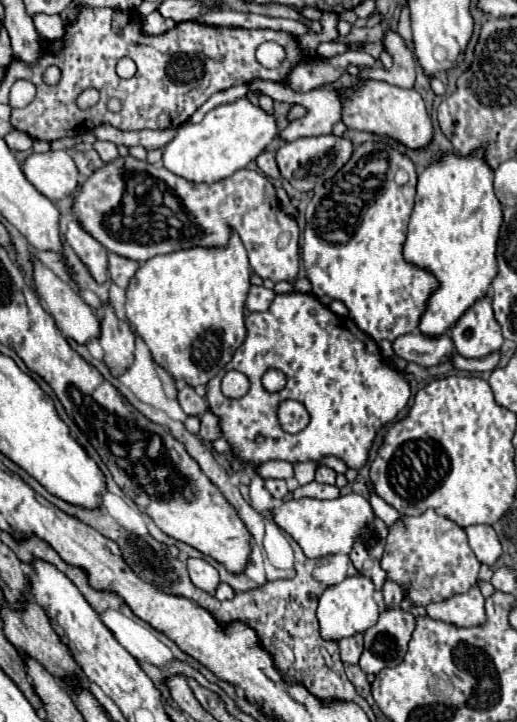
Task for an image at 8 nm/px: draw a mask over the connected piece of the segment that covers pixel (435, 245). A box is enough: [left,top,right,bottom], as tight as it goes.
[403,150,501,338]

